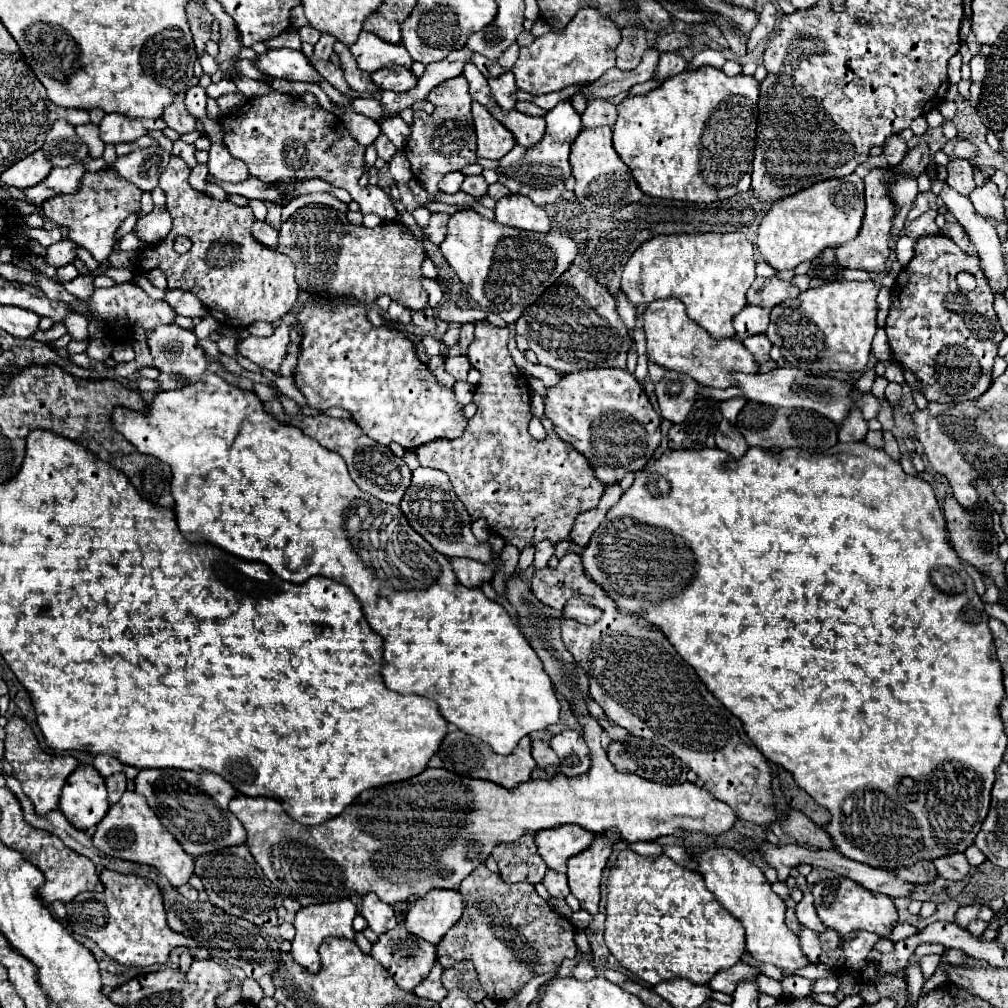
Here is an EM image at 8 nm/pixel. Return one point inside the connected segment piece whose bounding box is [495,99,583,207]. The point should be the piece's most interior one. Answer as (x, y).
(540, 172)

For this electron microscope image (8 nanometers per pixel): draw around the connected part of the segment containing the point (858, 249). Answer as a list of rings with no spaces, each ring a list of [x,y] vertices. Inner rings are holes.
[[[873,169],[867,177],[865,177],[865,201],[867,201],[867,209],[865,209],[865,217],[863,217],[863,227],[859,231],[859,235],[837,247],[835,253],[837,253],[837,261],[841,267],[847,267],[847,269],[865,269],[865,271],[877,271],[881,273],[885,269],[885,263],[889,259],[889,247],[887,247],[887,241],[889,241],[889,231],[891,231],[891,221],[893,217],[897,215],[899,207],[895,205],[893,197],[889,195],[889,189],[885,185],[885,171],[887,169]]]

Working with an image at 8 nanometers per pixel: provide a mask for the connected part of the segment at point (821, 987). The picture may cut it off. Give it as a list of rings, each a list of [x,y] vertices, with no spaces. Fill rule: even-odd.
[[[819,979],[813,985],[815,993],[835,993],[839,989],[839,981],[837,979]]]

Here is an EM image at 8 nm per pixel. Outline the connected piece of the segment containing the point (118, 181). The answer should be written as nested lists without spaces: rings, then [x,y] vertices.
[[[101,169],[95,173],[87,173],[83,177],[83,185],[73,195],[57,195],[43,203],[43,211],[49,219],[67,227],[67,237],[75,241],[79,247],[85,247],[95,261],[105,261],[115,247],[115,231],[119,225],[131,215],[137,213],[141,199],[141,191],[135,189],[129,181],[123,181],[115,169]]]

